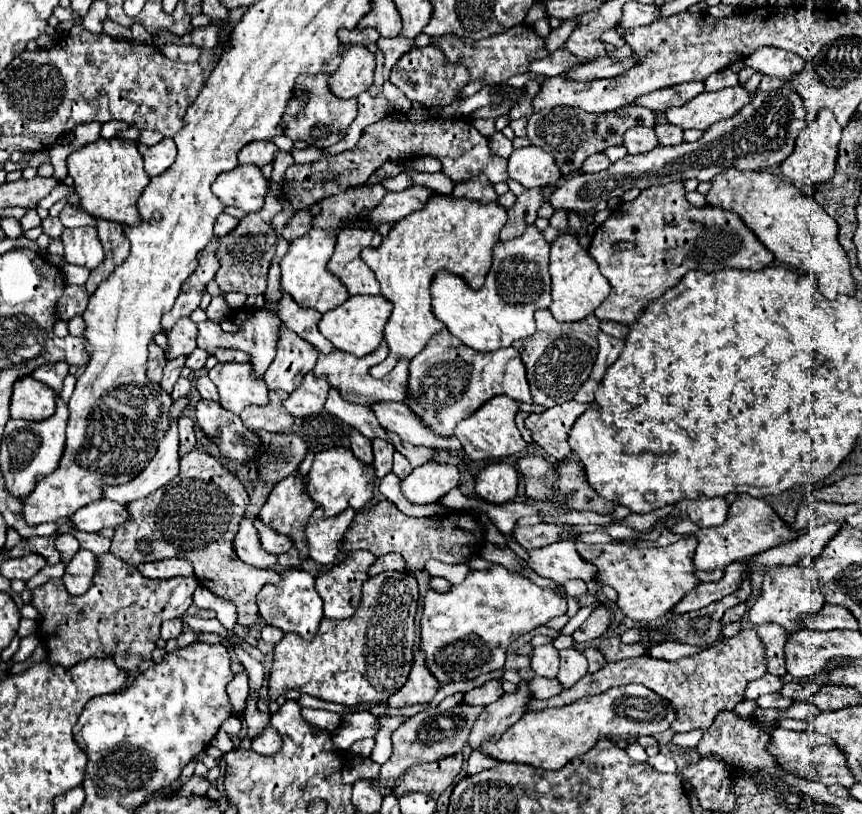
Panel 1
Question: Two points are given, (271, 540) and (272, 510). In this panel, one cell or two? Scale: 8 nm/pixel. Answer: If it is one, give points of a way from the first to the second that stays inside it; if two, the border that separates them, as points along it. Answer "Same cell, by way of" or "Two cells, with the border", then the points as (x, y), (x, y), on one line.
Two cells, with the border (258, 517), (265, 525), (290, 537)

